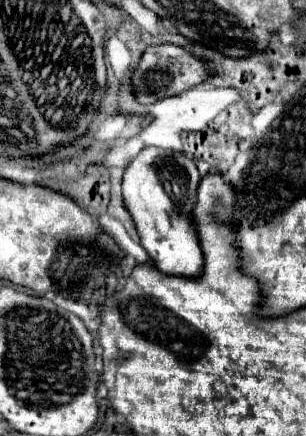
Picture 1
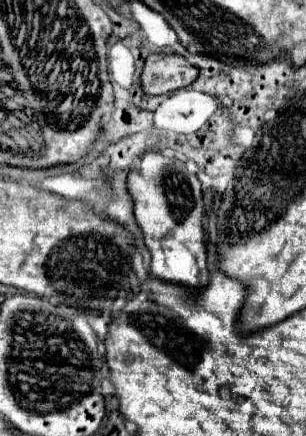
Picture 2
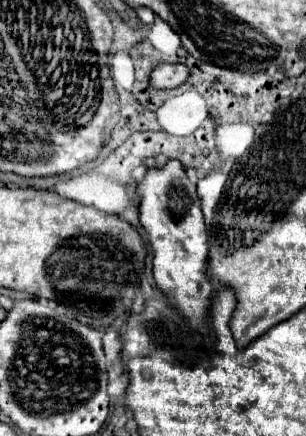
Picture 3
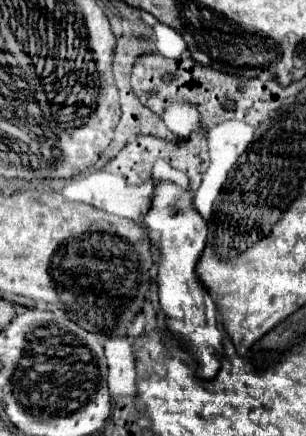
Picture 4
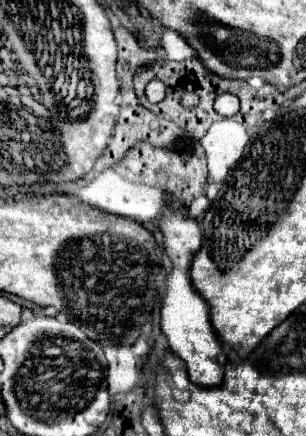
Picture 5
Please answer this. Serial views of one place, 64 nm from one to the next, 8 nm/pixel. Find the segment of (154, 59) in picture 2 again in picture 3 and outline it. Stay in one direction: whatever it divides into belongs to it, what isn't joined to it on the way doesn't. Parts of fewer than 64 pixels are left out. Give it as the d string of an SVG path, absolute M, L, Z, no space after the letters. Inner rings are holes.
M158 64L156 70L152 70L152 86L154 88L176 88L188 78L188 68L184 64Z

